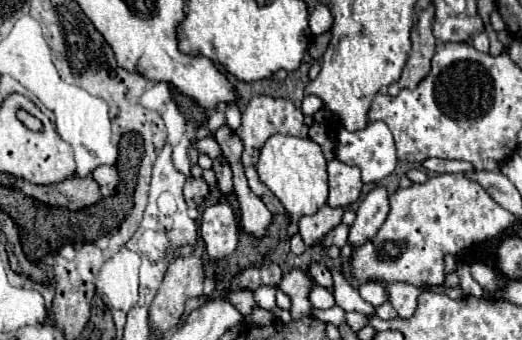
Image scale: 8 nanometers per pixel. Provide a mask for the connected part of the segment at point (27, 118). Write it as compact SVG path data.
M17 109L17 117L21 117L21 123L23 123L27 129L41 129L41 121L39 121L37 117L33 117L29 111Z

